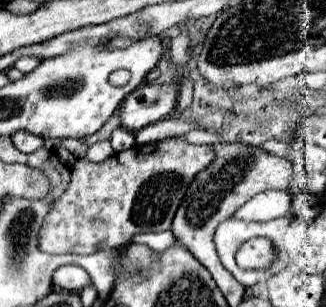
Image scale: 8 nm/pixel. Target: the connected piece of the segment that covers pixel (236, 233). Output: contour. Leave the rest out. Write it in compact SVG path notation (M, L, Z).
M226 219L224 223L218 225L216 235L214 235L214 243L216 243L216 251L220 255L222 265L246 287L252 287L256 283L260 283L260 275L258 271L242 271L236 261L234 255L240 249L240 245L244 241L248 241L250 237L270 237L276 239L284 233L284 229L288 227L290 219L276 219L276 223L266 221L266 223L248 223L248 221L236 221L236 219Z

